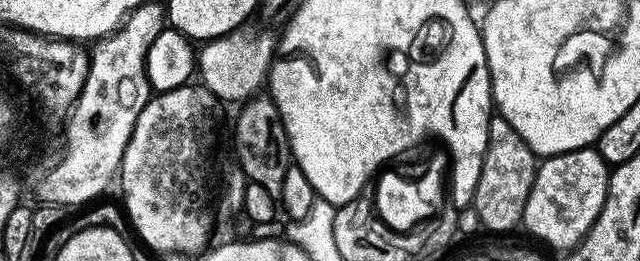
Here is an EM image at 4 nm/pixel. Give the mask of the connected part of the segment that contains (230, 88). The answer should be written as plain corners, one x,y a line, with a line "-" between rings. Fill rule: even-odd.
255,23
227,33
216,41
208,41
197,53
197,77
220,102
246,103
266,86
271,66
277,57
276,34
262,33
-
260,88
260,89
259,89

